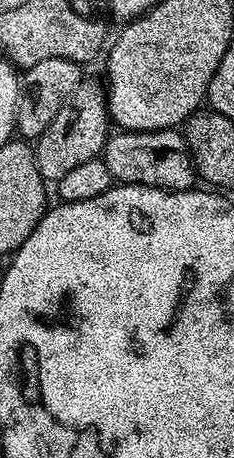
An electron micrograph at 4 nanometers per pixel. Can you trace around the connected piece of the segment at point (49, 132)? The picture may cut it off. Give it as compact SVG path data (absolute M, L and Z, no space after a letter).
M81 81L75 92L68 95L67 102L54 116L54 120L35 139L36 163L38 172L43 176L45 183L59 182L70 168L78 168L78 164L86 164L86 160L97 157L103 151L106 139L109 137L110 119L106 105L106 90L96 82Z

